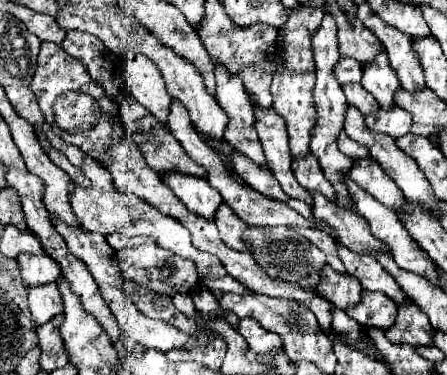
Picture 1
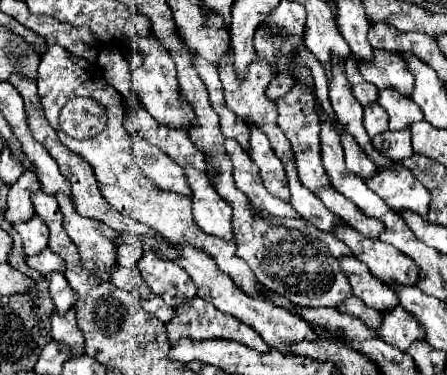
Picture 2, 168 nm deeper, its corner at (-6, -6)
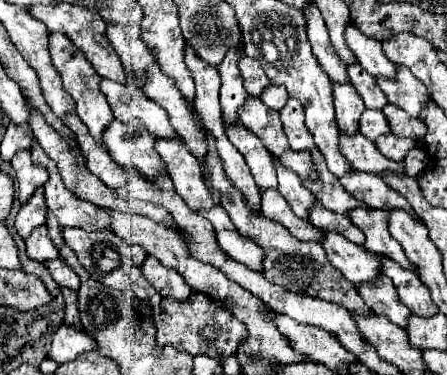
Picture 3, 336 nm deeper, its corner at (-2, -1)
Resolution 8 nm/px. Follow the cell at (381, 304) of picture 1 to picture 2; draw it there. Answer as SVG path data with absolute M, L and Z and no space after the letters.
M401 305L395 307L395 311L383 311L381 315L381 325L375 331L381 339L395 345L397 349L405 351L413 341L425 339L425 331L417 325L417 319L409 315Z

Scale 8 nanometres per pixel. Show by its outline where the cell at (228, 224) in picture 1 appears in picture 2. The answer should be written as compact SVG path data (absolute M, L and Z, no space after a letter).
M193 167L185 169L189 185L193 189L193 219L201 231L207 235L219 235L219 239L233 241L233 225L231 225L231 207L211 189L205 171L197 171Z

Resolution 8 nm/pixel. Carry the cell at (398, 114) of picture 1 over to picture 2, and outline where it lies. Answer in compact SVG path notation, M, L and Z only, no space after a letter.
M383 131L383 135L375 135L373 147L397 163L413 153L409 131Z

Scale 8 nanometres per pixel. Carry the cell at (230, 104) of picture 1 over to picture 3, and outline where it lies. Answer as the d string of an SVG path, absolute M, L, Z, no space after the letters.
M273 162L273 164L275 164L275 170L277 170L277 178L279 178L279 192L283 194L283 198L289 202L291 210L299 218L309 220L307 210L311 210L311 206L315 204L313 194L301 184L301 178L293 170L287 170L279 162Z

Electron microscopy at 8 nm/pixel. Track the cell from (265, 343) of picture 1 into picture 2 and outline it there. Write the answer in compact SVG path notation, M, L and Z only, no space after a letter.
M199 297L191 299L191 301L187 301L187 303L181 303L179 307L175 307L175 311L177 311L177 315L175 315L175 317L169 321L169 325L167 325L167 333L169 333L171 345L177 343L179 337L189 337L189 339L197 339L197 341L219 337L219 339L231 339L231 341L243 343L243 345L247 345L247 347L251 347L251 349L255 349L255 351L263 351L263 353L271 349L271 347L259 337L259 333L255 333L255 329L251 329L251 327L245 325L243 321L235 319L233 315L227 315L227 313L215 309L211 303L207 303L207 301L199 299Z

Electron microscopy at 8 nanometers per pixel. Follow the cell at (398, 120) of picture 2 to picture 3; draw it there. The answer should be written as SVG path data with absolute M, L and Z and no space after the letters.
M387 104L383 108L383 114L387 116L389 124L391 124L391 132L395 136L401 136L401 138L423 138L427 134L427 128L421 120L415 120L415 118L409 118L403 110L399 110L397 106L391 106Z

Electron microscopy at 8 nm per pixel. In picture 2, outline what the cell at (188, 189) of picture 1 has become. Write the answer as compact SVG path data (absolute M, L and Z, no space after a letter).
M139 135L133 137L133 159L137 167L143 171L147 179L155 183L161 191L171 191L183 197L191 197L191 187L187 187L187 177L183 167L179 167L173 159L163 155L157 147L149 145Z

